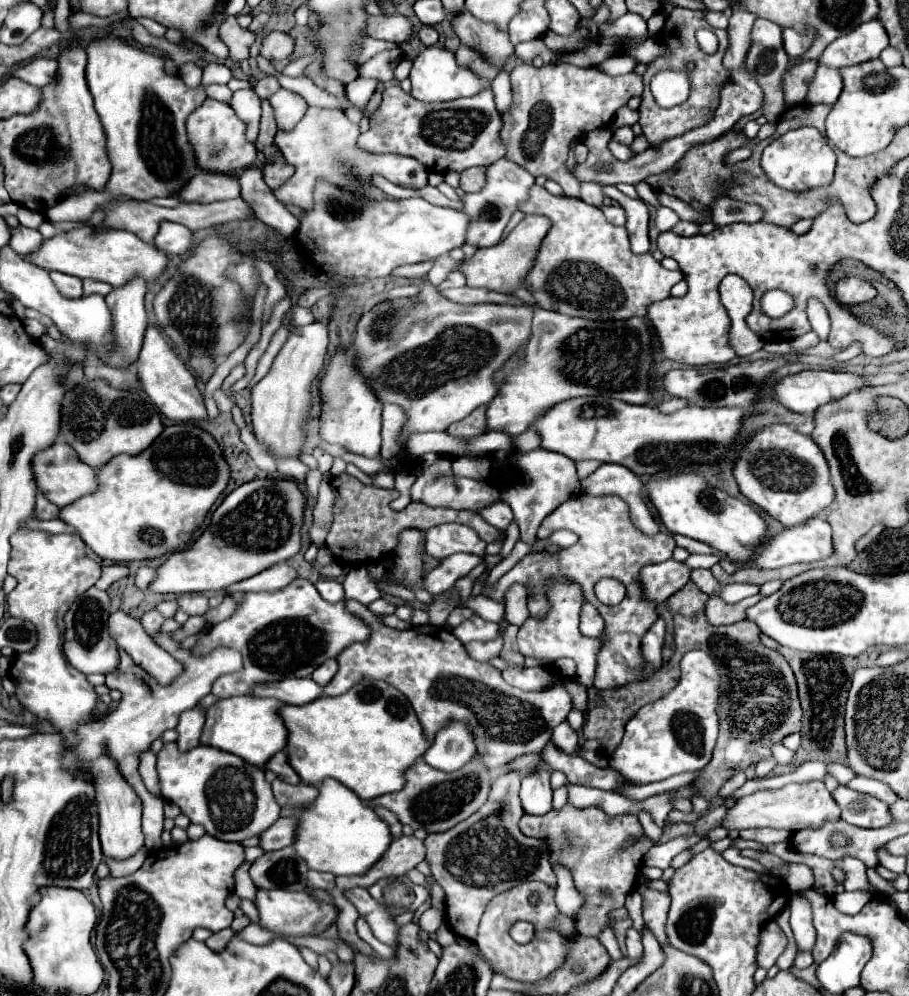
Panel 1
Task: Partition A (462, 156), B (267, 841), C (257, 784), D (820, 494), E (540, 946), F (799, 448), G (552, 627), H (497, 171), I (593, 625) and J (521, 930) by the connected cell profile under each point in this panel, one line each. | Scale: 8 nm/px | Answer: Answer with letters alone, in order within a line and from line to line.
A
B
C
D F
E
G
H
I
J

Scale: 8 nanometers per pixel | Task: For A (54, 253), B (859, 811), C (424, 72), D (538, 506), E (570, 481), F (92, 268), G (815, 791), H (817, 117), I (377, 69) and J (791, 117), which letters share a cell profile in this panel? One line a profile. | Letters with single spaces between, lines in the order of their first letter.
A F
B
C
D E
G
H J
I

